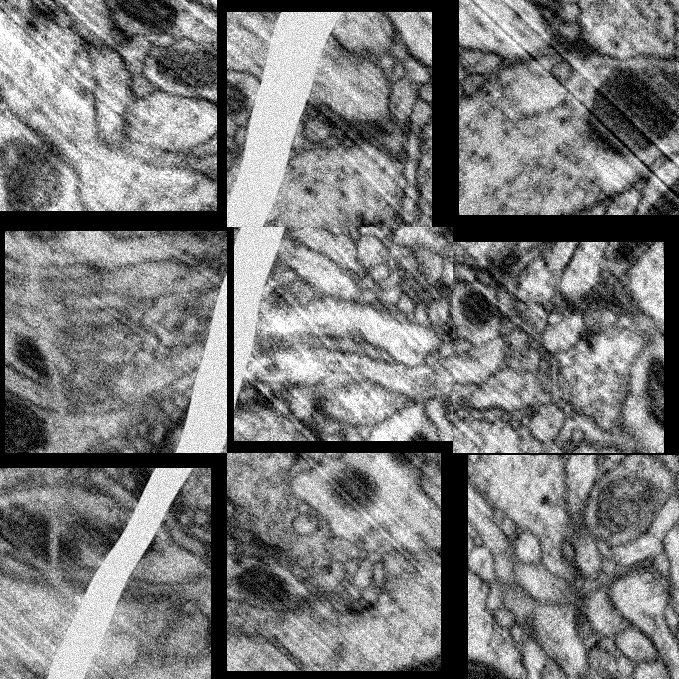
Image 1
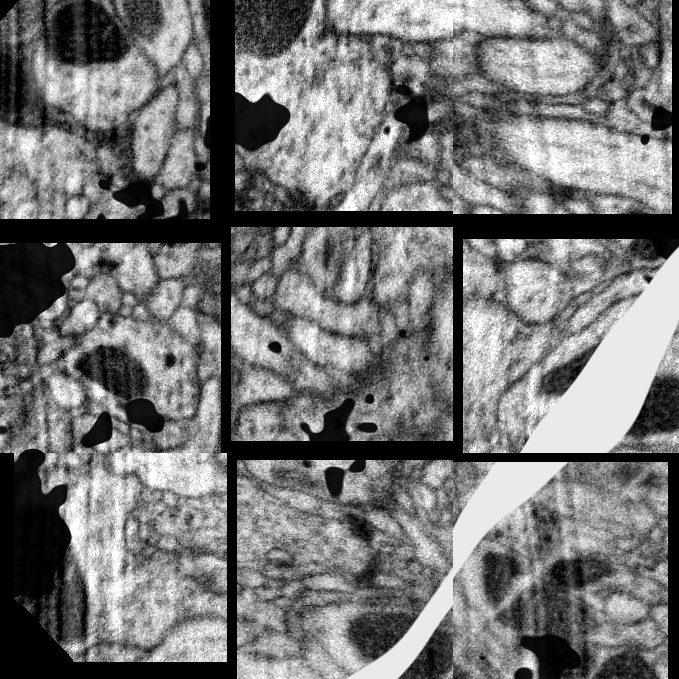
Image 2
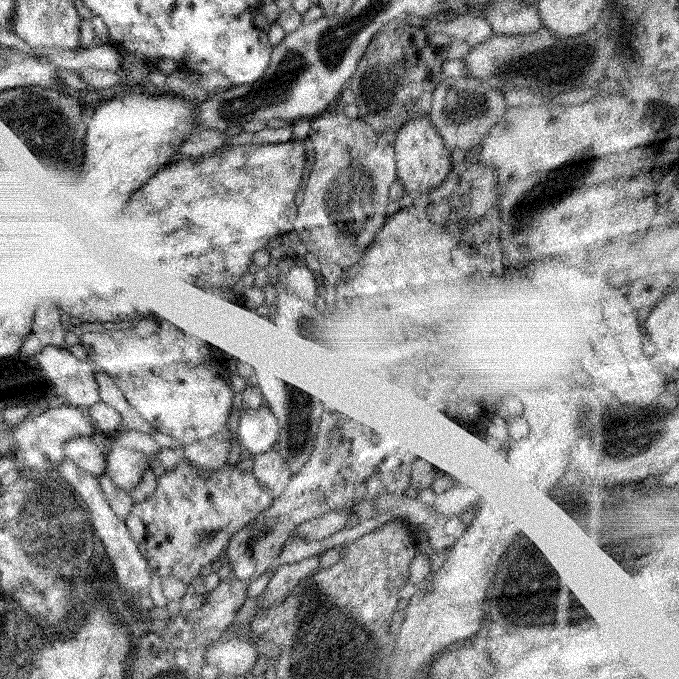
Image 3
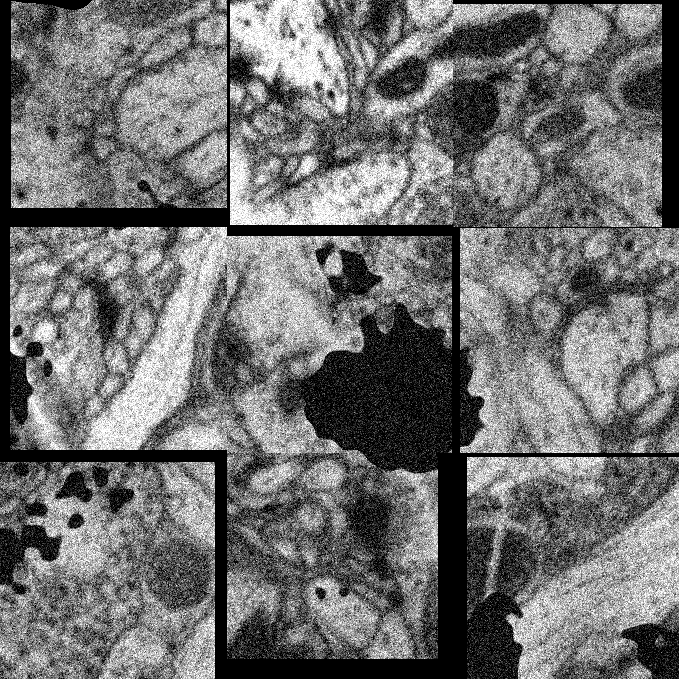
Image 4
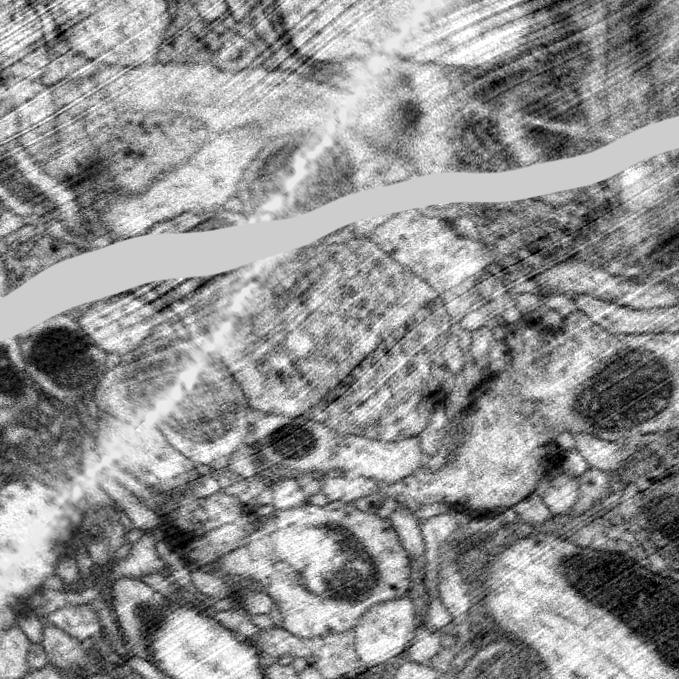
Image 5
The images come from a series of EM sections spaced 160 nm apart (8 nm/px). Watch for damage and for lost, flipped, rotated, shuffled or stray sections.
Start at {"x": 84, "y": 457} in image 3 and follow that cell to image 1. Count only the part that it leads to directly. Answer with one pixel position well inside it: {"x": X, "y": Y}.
{"x": 545, "y": 424}

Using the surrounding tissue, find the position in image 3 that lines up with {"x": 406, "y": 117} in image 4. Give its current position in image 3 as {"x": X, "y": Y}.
{"x": 328, "y": 83}

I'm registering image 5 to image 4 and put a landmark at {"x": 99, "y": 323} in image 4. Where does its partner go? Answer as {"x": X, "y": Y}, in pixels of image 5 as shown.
{"x": 527, "y": 323}

